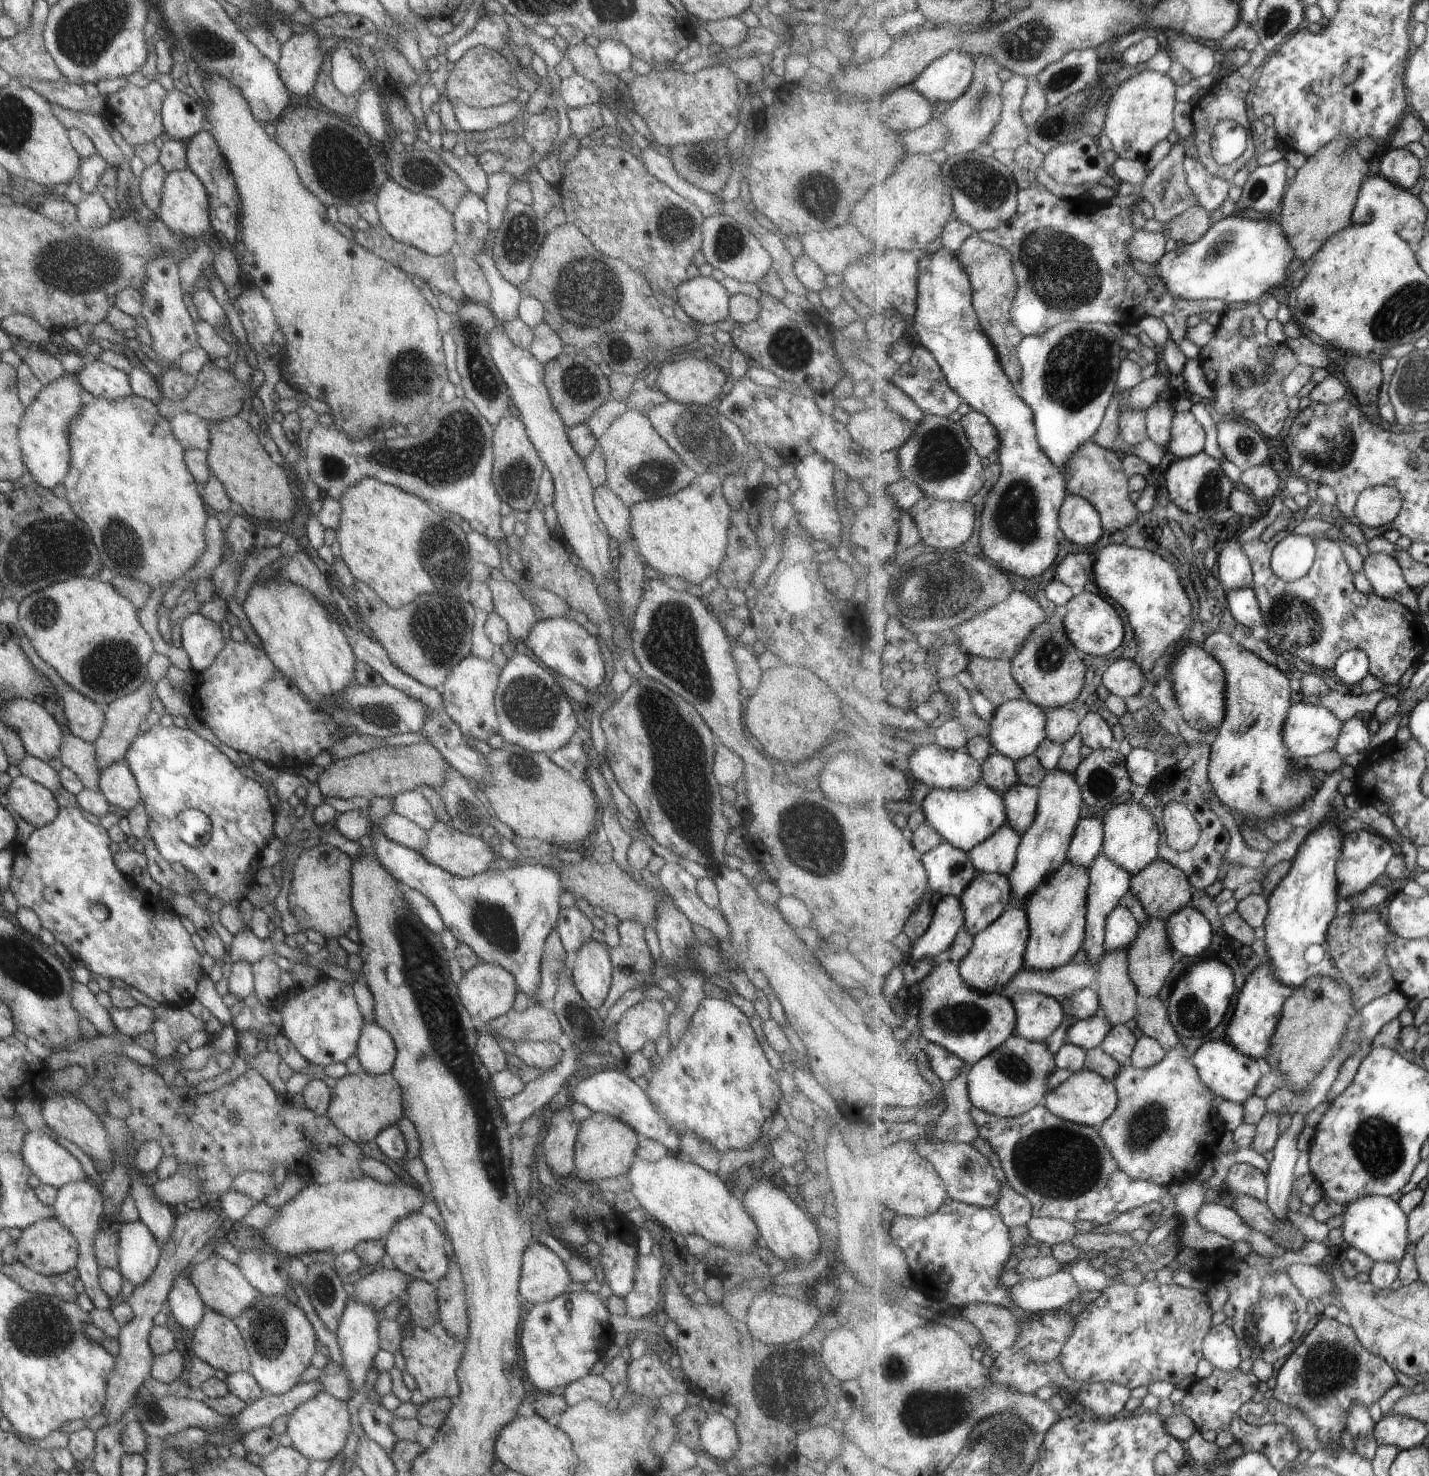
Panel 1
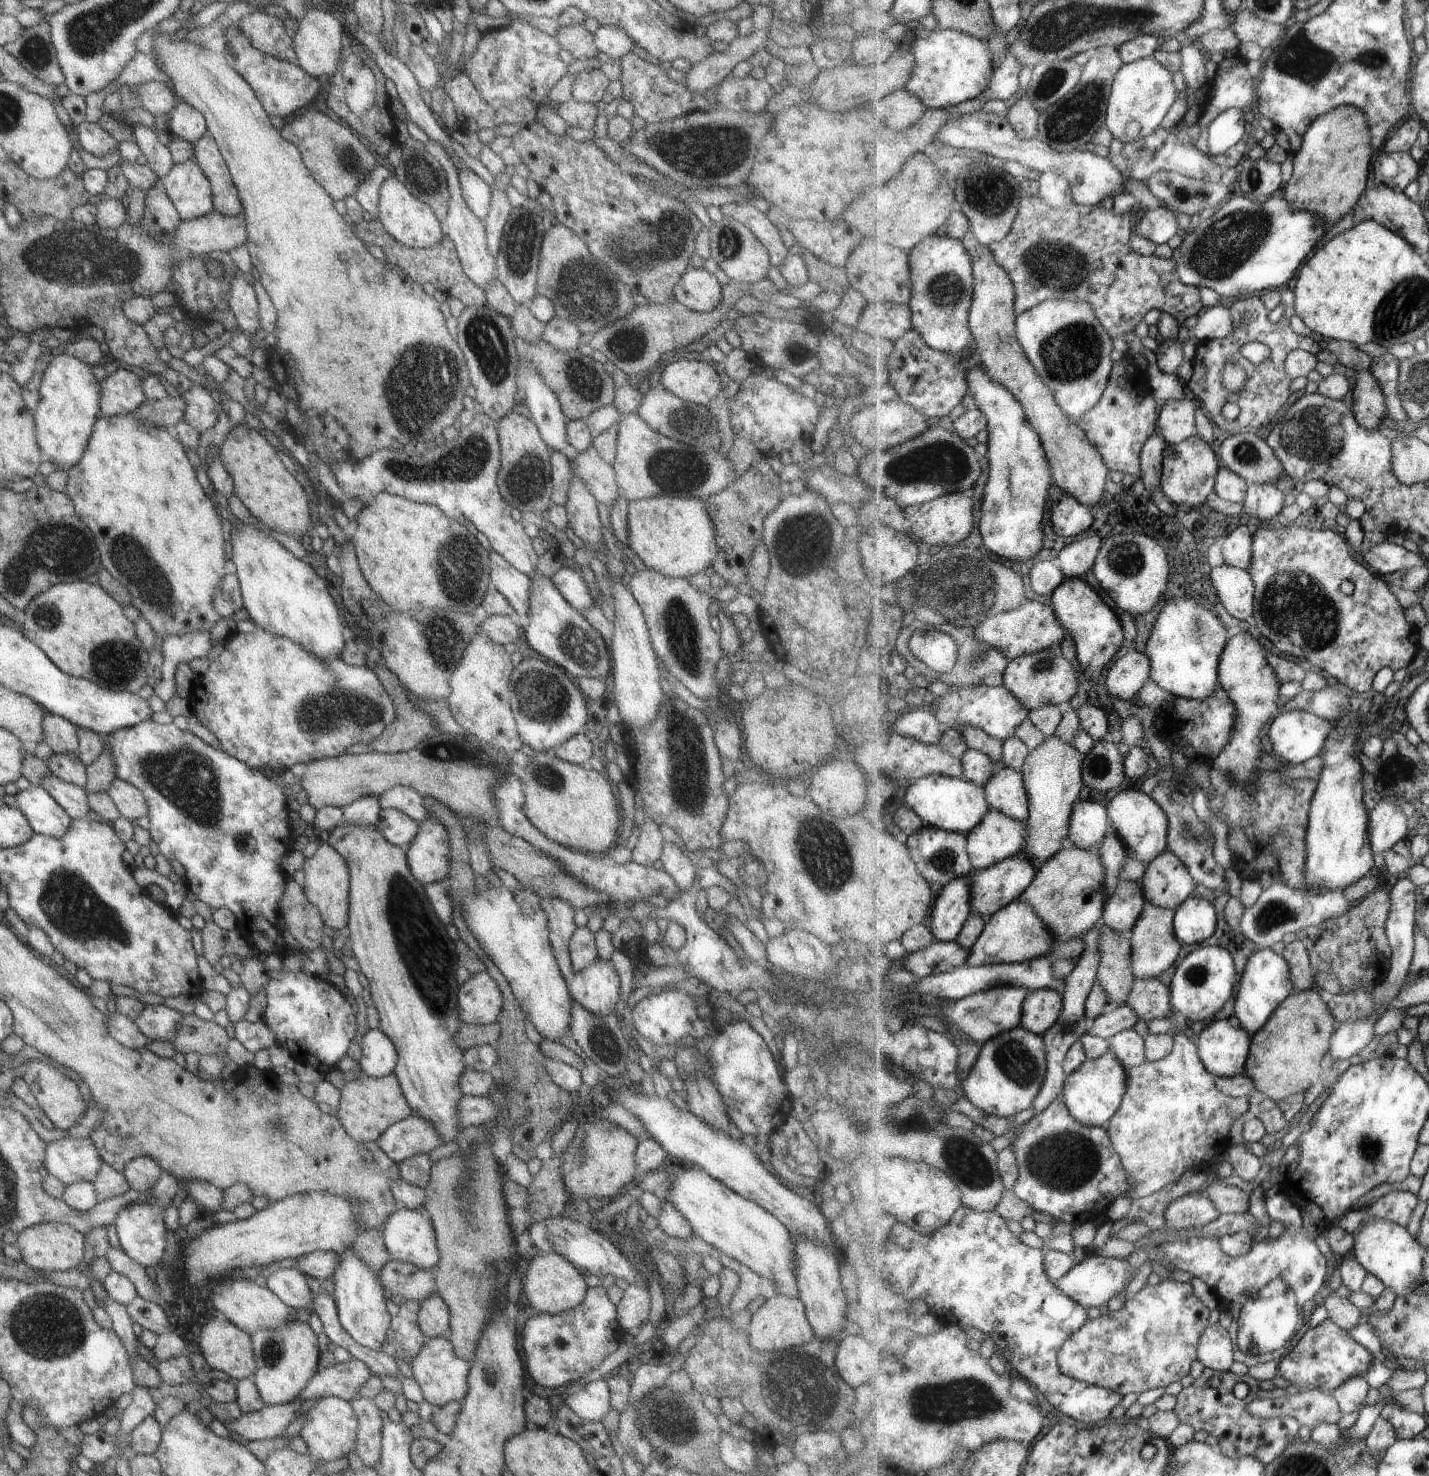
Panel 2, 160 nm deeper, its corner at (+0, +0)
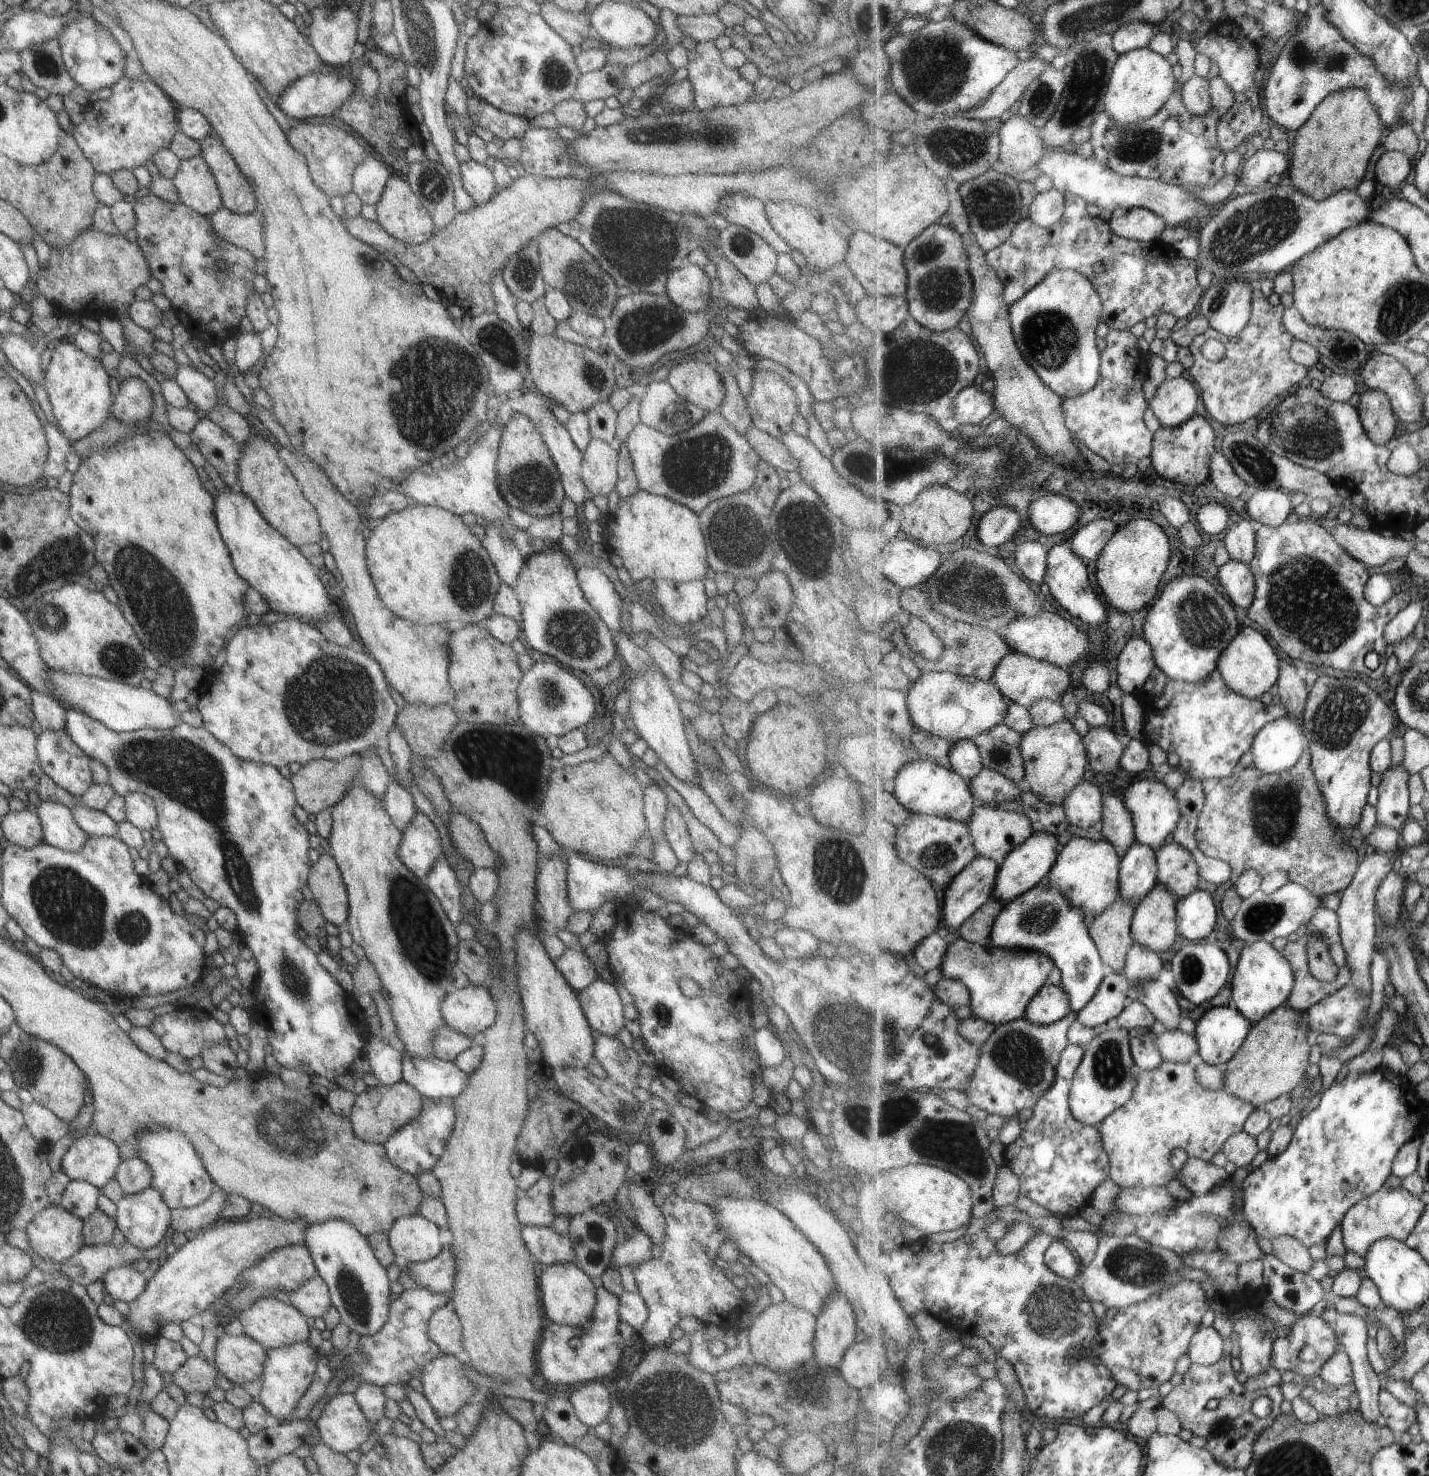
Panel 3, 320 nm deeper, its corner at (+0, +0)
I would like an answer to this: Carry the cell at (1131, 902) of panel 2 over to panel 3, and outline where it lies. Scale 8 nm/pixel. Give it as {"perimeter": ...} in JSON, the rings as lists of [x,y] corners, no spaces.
{"perimeter":[[[1135,841],[1122,858],[1120,866],[1120,895],[1136,906],[1159,882],[1157,850]]]}

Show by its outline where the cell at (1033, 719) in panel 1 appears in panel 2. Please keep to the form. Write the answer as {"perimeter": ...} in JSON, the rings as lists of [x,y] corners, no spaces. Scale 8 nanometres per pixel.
{"perimeter":[[[952,685],[944,696],[936,698],[931,708],[933,706],[936,717],[947,730],[977,726],[1003,742],[1010,736],[1015,737],[1017,727],[1030,718],[1030,710],[1005,685]]]}

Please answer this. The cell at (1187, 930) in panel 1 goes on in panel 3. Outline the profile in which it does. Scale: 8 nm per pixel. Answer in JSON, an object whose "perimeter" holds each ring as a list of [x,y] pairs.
{"perimeter":[[[1197,889],[1177,901],[1177,912],[1181,936],[1197,942],[1206,941],[1215,930],[1220,911],[1209,892]]]}

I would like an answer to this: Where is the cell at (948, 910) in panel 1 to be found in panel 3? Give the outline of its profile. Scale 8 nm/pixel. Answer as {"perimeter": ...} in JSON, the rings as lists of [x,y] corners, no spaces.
{"perimeter":[[[978,856],[955,877],[944,896],[945,924],[960,928],[989,899],[996,885],[1000,864],[992,858]]]}

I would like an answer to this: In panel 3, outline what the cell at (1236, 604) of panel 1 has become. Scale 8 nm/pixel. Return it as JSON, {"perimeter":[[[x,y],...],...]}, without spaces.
{"perimeter":[[[1232,558],[1219,567],[1217,576],[1235,605],[1247,610],[1254,603],[1256,578],[1250,564]]]}

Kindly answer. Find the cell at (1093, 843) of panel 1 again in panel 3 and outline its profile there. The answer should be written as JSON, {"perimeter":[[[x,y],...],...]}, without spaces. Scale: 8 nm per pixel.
{"perimeter":[[[1081,781],[1072,788],[1061,805],[1071,825],[1091,828],[1103,818],[1104,794],[1093,782]]]}

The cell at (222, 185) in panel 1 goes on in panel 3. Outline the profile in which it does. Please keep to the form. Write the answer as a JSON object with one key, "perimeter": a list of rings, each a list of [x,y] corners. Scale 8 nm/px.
{"perimeter":[[[212,134],[204,136],[199,155],[214,176],[222,206],[238,215],[251,213],[256,208],[254,190],[222,142]]]}

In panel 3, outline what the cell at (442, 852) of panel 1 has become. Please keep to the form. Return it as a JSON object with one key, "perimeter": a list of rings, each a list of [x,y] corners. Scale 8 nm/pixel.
{"perimeter":[[[417,810],[400,833],[401,838],[396,848],[397,858],[416,877],[423,879],[436,858],[444,855],[437,830],[431,820]]]}

